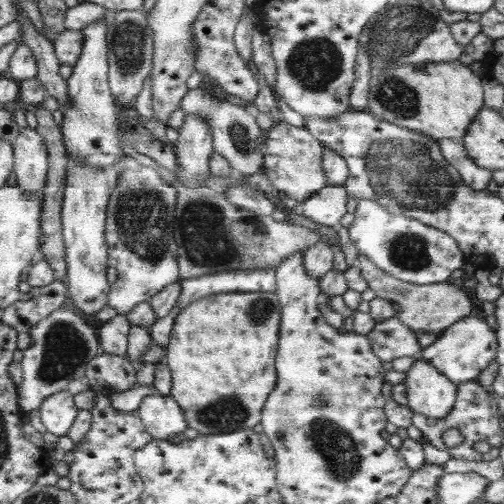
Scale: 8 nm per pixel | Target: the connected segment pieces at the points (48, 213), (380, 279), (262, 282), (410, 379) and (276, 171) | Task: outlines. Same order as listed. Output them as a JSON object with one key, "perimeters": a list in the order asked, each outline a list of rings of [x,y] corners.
{"perimeters":[[[[48,108],[36,109],[38,118],[38,132],[47,140],[50,152],[50,174],[48,176],[48,184],[44,192],[44,218],[43,218],[43,248],[41,256],[50,261],[54,267],[56,278],[64,280],[65,283],[70,284],[68,276],[69,266],[67,260],[67,244],[64,234],[63,212],[64,200],[66,200],[66,188],[68,178],[68,166],[70,164],[68,147],[65,143],[65,136],[63,133],[63,125],[59,126],[54,118],[54,114]]],[[[363,254],[357,256],[355,266],[358,267],[360,274],[368,282],[368,288],[374,291],[374,295],[377,298],[387,300],[394,308],[394,317],[416,334],[430,333],[438,337],[452,324],[459,322],[461,318],[469,316],[472,312],[473,304],[470,296],[452,284],[440,282],[433,285],[416,285],[411,282],[404,282],[378,268]]],[[[232,270],[206,274],[199,278],[183,279],[178,309],[184,313],[191,305],[219,293],[276,292],[276,272],[268,270]]],[[[419,358],[405,374],[407,405],[413,412],[434,420],[442,420],[450,414],[457,398],[455,383]]],[[[286,121],[272,125],[267,132],[263,162],[272,186],[300,204],[324,188],[327,178],[322,166],[323,147],[323,143],[304,127],[296,127]]]]}

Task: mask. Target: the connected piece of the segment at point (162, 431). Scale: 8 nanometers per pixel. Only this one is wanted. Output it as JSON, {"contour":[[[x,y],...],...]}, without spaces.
{"contour":[[[171,394],[146,397],[136,414],[143,418],[154,439],[170,441],[191,428],[186,411]]]}

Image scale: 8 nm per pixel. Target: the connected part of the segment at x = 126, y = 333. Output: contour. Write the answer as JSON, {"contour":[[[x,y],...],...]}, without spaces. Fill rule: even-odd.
{"contour":[[[126,315],[118,316],[106,323],[99,335],[102,342],[102,353],[129,358],[130,336],[133,326]]]}

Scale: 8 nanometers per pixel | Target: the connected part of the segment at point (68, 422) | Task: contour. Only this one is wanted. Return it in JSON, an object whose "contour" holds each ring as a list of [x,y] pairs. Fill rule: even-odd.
{"contour":[[[62,391],[48,397],[40,411],[48,432],[56,438],[62,438],[71,433],[71,428],[79,420],[81,409],[72,392]]]}

